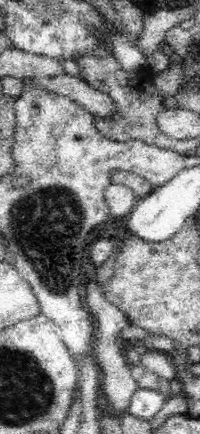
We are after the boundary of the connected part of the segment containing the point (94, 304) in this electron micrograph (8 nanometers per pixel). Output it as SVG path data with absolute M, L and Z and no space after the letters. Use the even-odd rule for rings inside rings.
M96 278L90 280L84 286L84 308L88 312L92 312L94 322L98 322L96 324L98 330L96 330L92 346L94 346L94 356L98 360L98 364L102 366L102 374L104 374L102 376L102 388L104 388L104 396L108 400L108 406L112 408L114 416L118 416L118 418L128 416L128 410L130 410L130 404L132 404L132 396L140 390L138 380L134 380L134 376L132 376L132 366L126 362L126 354L124 354L124 348L120 344L120 336L118 336L122 328L132 326L130 320L128 320L128 314L124 310L116 308L112 302L108 302L104 298L104 294L102 294Z

